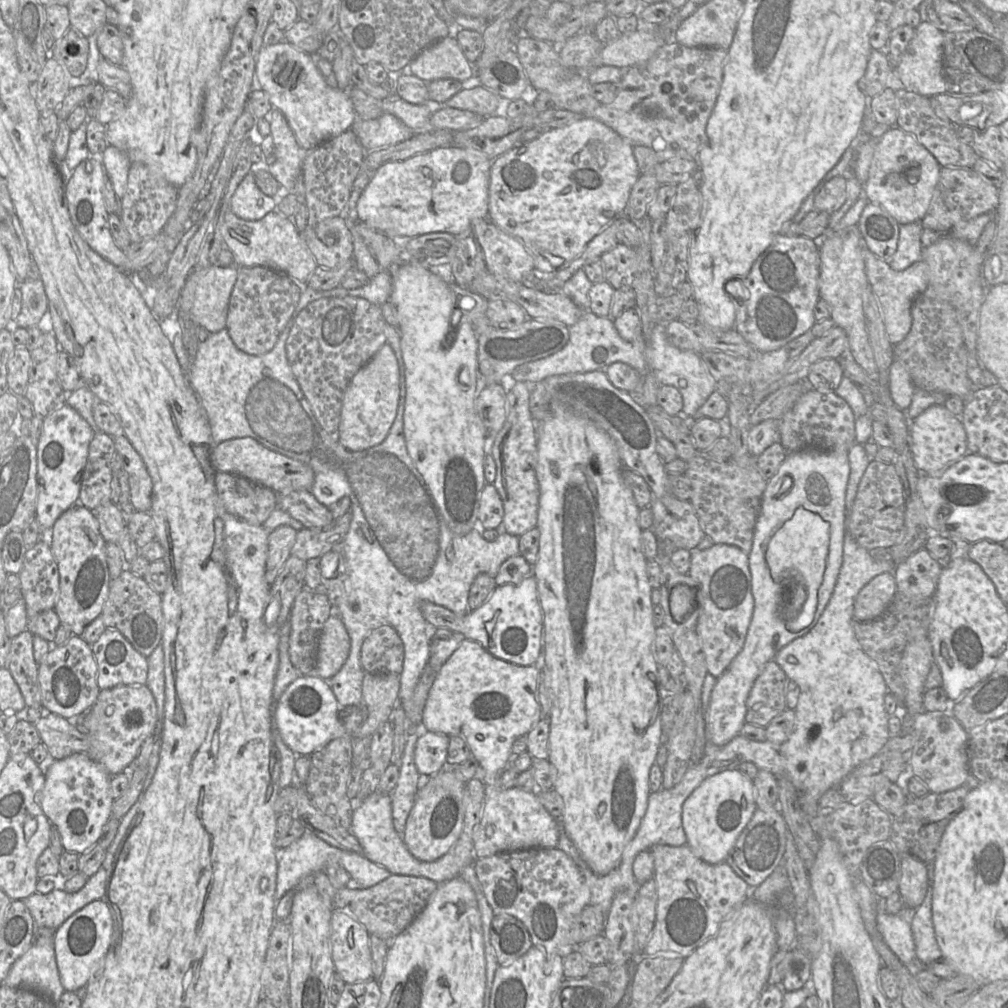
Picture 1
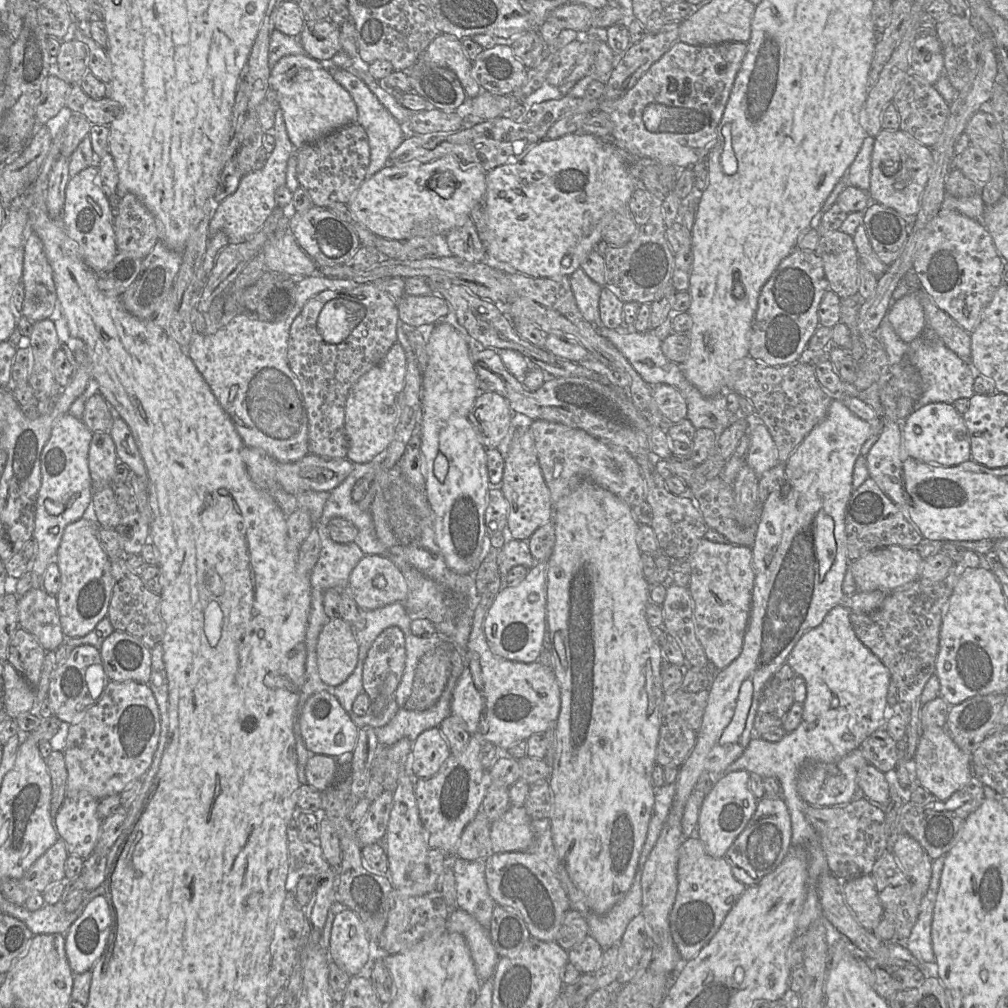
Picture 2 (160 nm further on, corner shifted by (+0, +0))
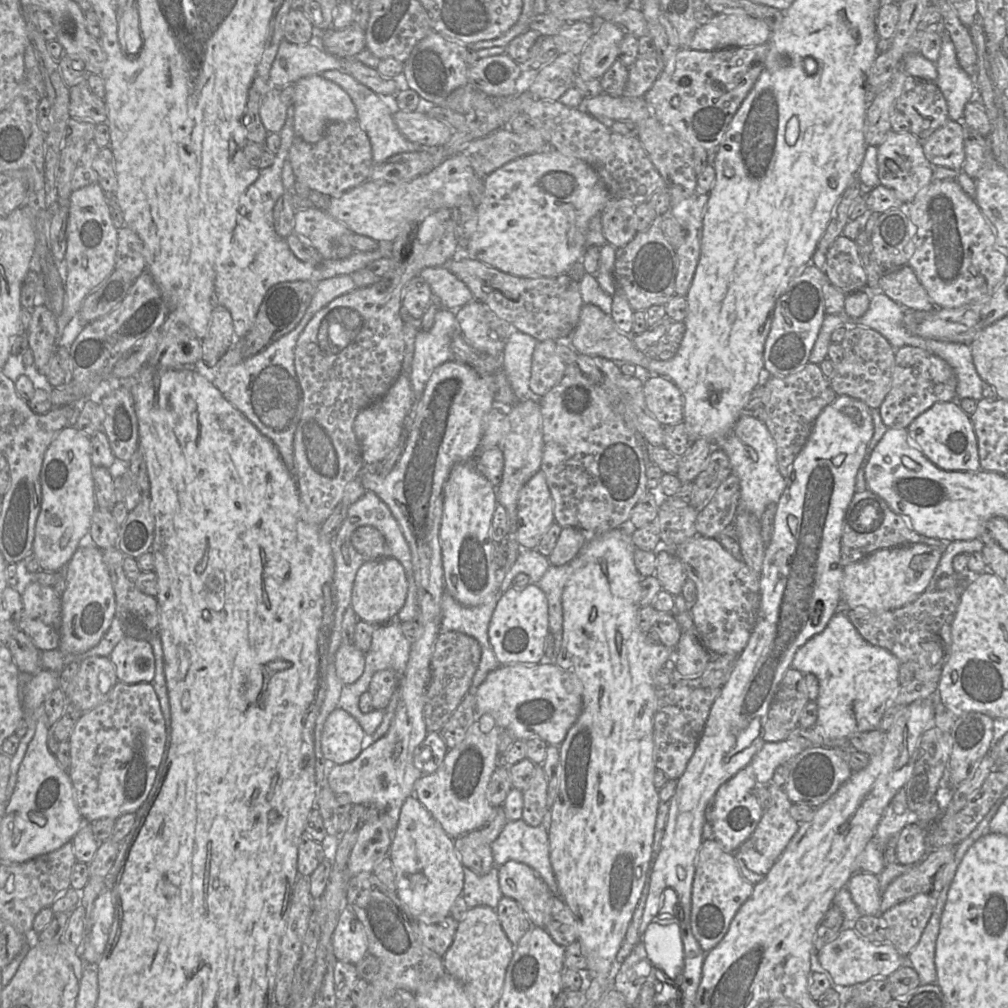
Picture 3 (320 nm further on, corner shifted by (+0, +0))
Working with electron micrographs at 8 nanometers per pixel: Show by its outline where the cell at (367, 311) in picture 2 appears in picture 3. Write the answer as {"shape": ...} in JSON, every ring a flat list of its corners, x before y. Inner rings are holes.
{"shape":[[440,208,432,211,424,217,423,220,413,220,399,235,391,242,390,258,393,261,393,269,388,275,380,278,378,282,368,287,355,287,352,291,334,298,326,306,315,313,304,330,298,337,294,348,294,365,295,371,299,378,303,392,303,408,299,423,294,434,294,461,295,461,295,478,300,495,300,515,301,518,309,524,321,525,332,513,335,506,341,502,346,485,356,477,360,477,361,469,364,466,361,447,355,435,353,424,358,413,368,406,376,403,381,399,391,386,396,382,399,374,402,372,402,362,404,359,404,339,402,333,403,313,401,307,401,297,403,288,420,271,428,267,444,266,454,255,458,255,457,243,457,225,452,219,452,211,447,208]]}

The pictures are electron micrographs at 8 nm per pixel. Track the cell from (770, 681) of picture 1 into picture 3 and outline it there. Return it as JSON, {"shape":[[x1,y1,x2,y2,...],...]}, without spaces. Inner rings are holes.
{"shape":[[790,667,780,681,765,718,762,739,765,742,778,742,787,739,789,733,799,726,803,708,809,702,804,674]]}

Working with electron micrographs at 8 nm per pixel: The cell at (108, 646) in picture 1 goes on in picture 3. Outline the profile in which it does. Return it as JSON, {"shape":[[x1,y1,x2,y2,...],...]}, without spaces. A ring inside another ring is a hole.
{"shape":[[125,635,109,656,118,681,126,684,152,682,155,676,155,657,145,638]]}

